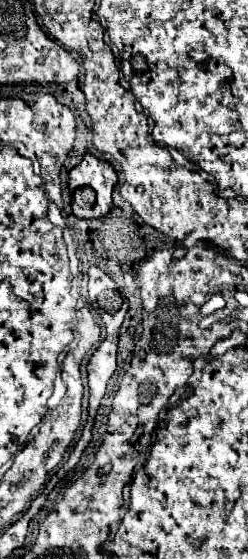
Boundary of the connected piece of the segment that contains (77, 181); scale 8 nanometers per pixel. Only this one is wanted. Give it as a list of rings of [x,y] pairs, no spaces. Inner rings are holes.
[[[86,154],[84,160],[70,170],[70,190],[80,186],[90,186],[96,192],[96,204],[84,212],[84,218],[102,218],[112,208],[112,190],[116,184],[116,170],[104,162],[98,160],[92,154]]]

